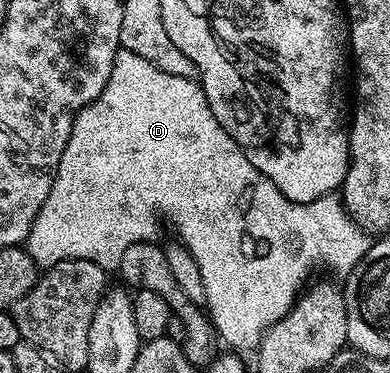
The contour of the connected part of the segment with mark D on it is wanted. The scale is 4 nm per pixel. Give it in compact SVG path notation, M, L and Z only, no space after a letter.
M121 49L118 50L115 61L111 65L111 77L107 77L107 85L103 85L103 91L99 93L99 97L95 97L95 101L91 101L73 118L71 137L67 137L63 157L59 161L56 173L53 174L51 193L47 201L43 201L23 246L25 252L36 261L38 268L41 269L47 269L64 259L95 261L95 265L100 267L117 269L121 266L123 253L130 245L147 243L158 238L156 235L161 227L161 215L173 226L173 231L177 234L174 236L189 250L191 257L195 257L195 265L199 265L199 273L203 273L203 289L207 289L207 314L217 330L218 340L224 346L225 343L229 346L226 348L237 353L256 352L261 346L261 338L265 336L267 329L271 329L275 321L279 321L293 308L293 304L297 302L306 286L305 278L316 267L330 267L331 270L338 271L341 277L348 276L353 266L367 253L371 242L370 232L355 222L346 211L344 202L336 194L324 195L315 201L306 203L296 203L283 197L281 190L266 175L259 173L259 169L255 169L251 161L247 161L239 144L219 125L198 80L172 76L171 73L157 69L151 61L145 61L143 57Z

